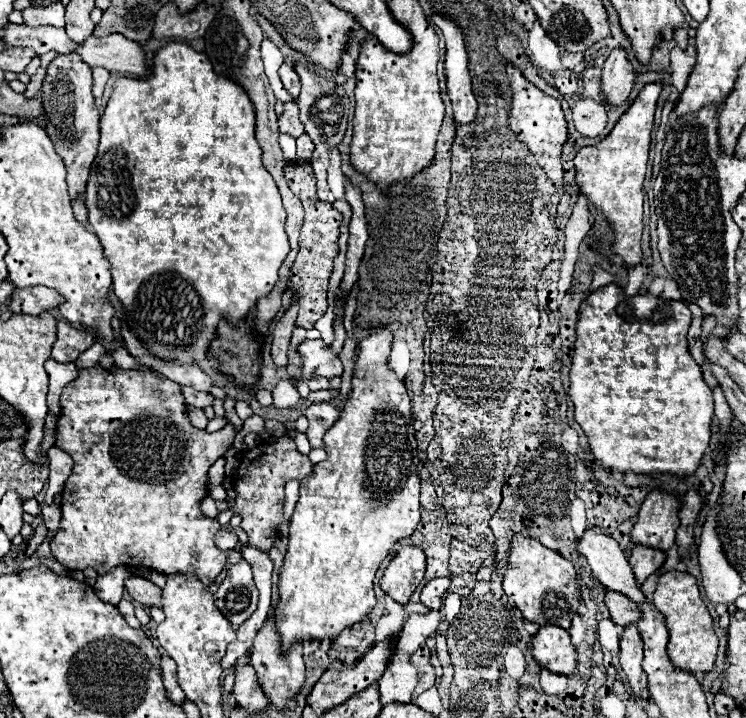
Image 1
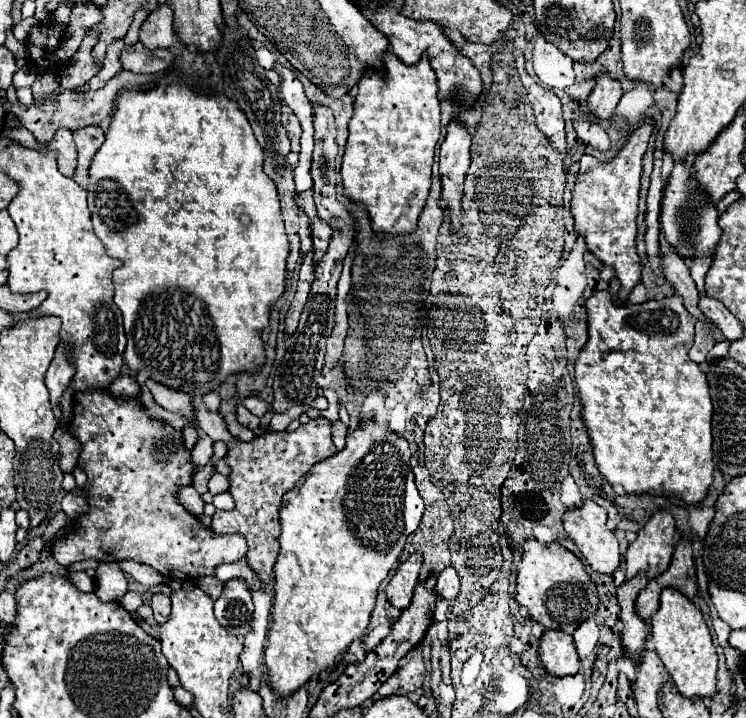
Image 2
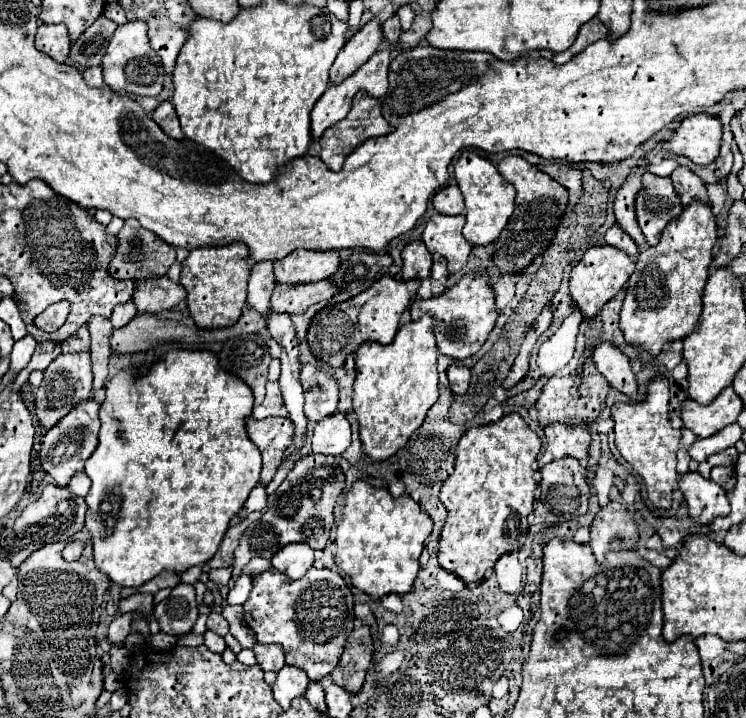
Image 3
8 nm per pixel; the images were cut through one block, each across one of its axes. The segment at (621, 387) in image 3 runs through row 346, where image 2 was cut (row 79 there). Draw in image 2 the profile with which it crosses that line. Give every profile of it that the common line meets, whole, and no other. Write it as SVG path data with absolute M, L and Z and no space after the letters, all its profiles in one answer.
M602 72L588 98L590 114L594 114L596 118L602 118L602 120L612 118L622 94L624 94L624 90L622 90L620 82L614 80L612 76L608 76L606 72Z

